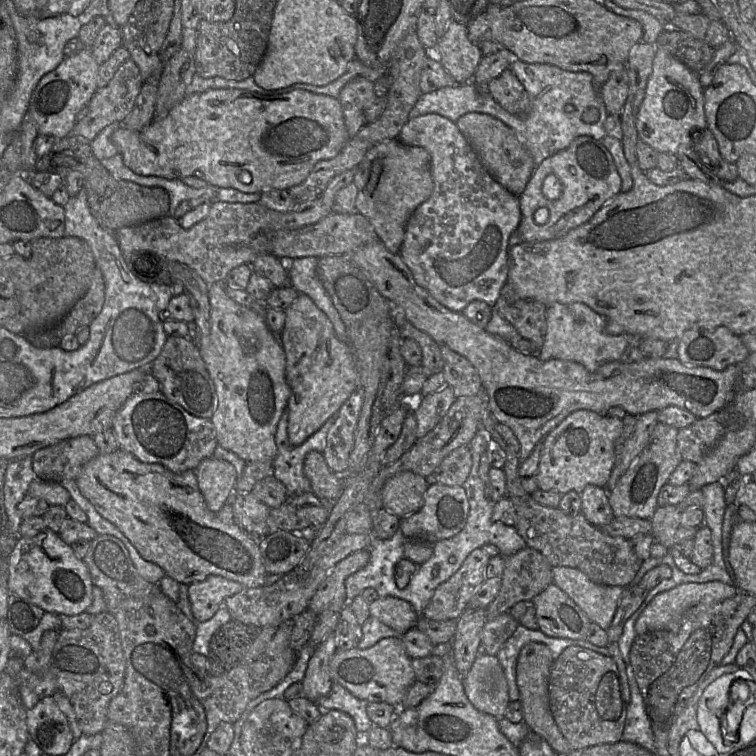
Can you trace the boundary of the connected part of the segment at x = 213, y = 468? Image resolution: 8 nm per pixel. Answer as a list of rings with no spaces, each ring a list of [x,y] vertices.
[[[212,456],[202,460],[194,471],[208,509],[212,512],[219,511],[229,495],[236,491],[238,475],[235,467]]]

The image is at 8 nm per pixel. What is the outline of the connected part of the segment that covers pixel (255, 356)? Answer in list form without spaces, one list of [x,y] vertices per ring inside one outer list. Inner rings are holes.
[[[224,282],[210,284],[208,294],[209,335],[199,338],[198,347],[217,393],[217,407],[210,418],[216,430],[217,444],[245,462],[274,460],[278,452],[275,442],[277,426],[291,393],[286,380],[285,352],[263,315],[232,300],[225,292]]]

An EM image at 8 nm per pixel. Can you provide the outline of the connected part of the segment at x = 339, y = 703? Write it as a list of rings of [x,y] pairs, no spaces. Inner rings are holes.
[[[337,682],[332,683],[331,691],[315,702],[323,711],[340,710],[349,714],[359,733],[373,727],[373,722],[367,714],[366,700],[359,699]]]

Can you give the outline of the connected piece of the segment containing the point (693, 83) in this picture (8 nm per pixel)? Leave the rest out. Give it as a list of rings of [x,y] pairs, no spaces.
[[[657,47],[656,56],[653,61],[651,76],[647,83],[645,97],[636,115],[635,126],[638,138],[652,147],[658,153],[669,153],[674,156],[681,156],[693,150],[694,141],[692,133],[695,130],[707,128],[707,120],[704,110],[704,88],[699,82],[699,73],[690,70],[683,63],[678,61],[664,47]]]

